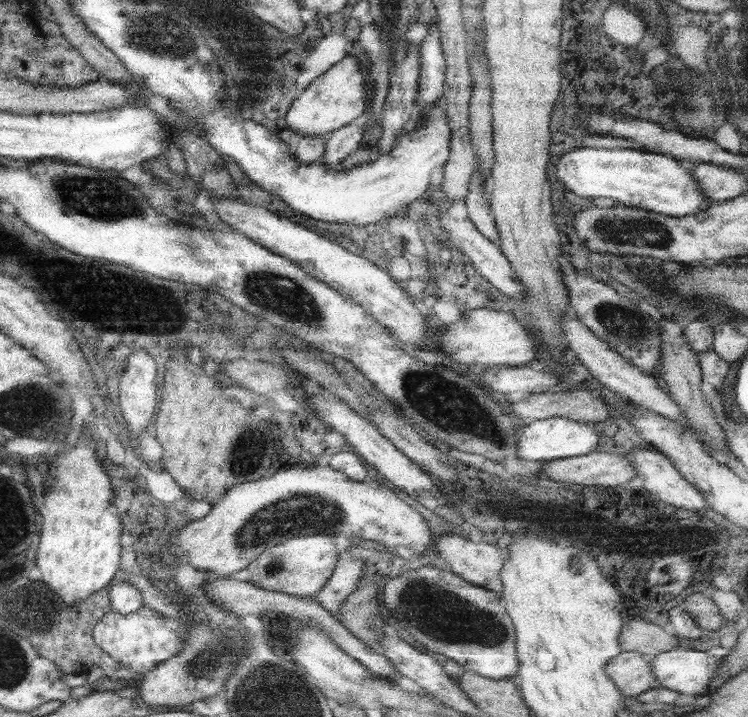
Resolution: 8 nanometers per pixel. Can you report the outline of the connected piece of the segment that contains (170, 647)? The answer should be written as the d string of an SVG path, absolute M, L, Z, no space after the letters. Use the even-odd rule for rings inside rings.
M141 606L131 614L105 613L92 628L95 646L104 654L119 662L137 678L149 673L155 666L172 658L183 642L180 630L173 631L163 625L163 616L155 610Z

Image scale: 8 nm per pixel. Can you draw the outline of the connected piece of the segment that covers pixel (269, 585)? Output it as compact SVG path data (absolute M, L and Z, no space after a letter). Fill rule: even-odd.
M313 534L292 537L286 542L263 550L246 568L251 574L248 580L250 584L255 584L262 590L281 592L305 600L324 586L335 566L334 538L325 534Z

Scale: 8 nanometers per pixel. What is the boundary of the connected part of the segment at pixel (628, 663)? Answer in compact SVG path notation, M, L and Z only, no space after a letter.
M635 651L613 656L604 667L607 677L615 683L621 696L634 696L656 686L649 659Z

